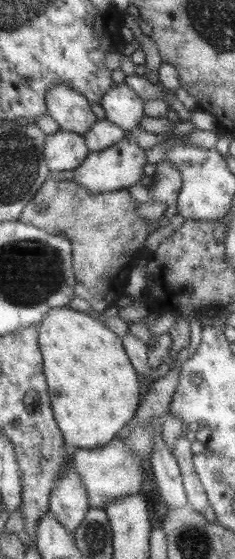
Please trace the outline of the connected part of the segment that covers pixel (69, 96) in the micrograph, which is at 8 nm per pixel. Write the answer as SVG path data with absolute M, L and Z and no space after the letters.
M66 83L48 89L47 105L48 114L58 121L63 130L83 135L96 122L87 98Z

